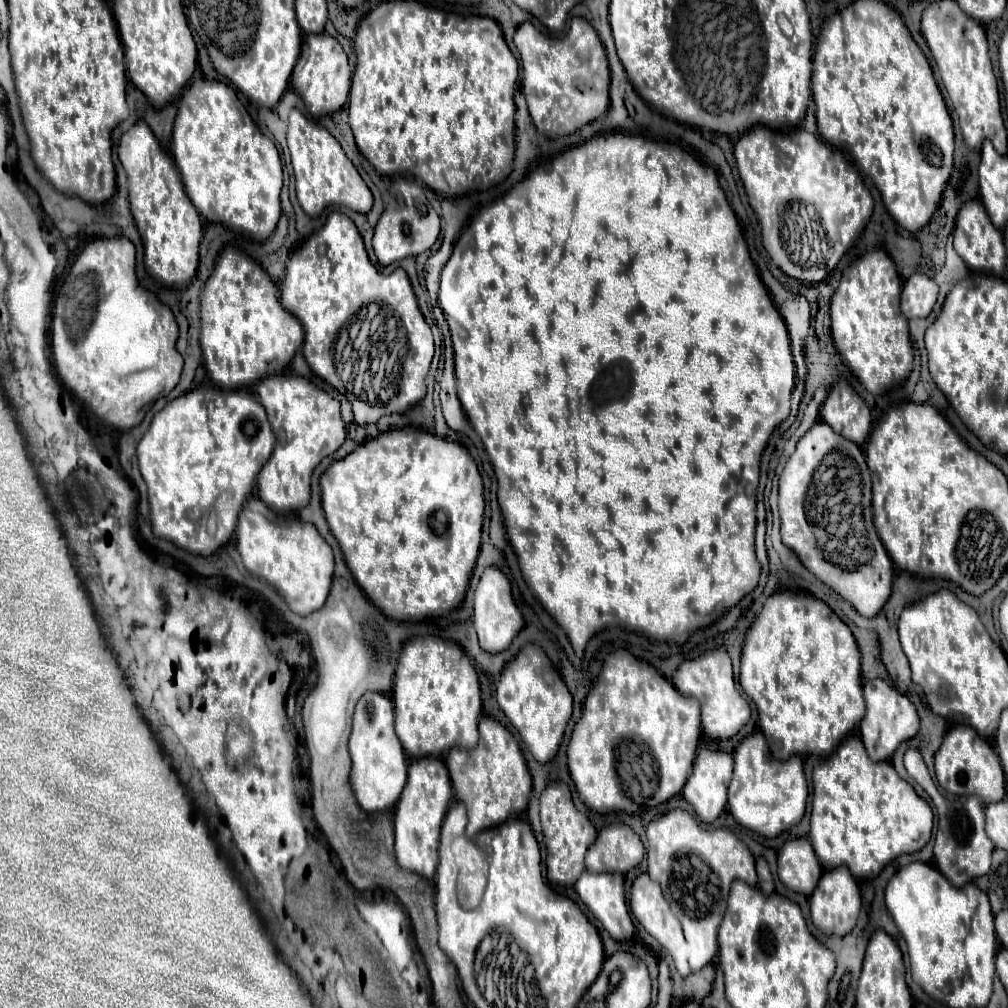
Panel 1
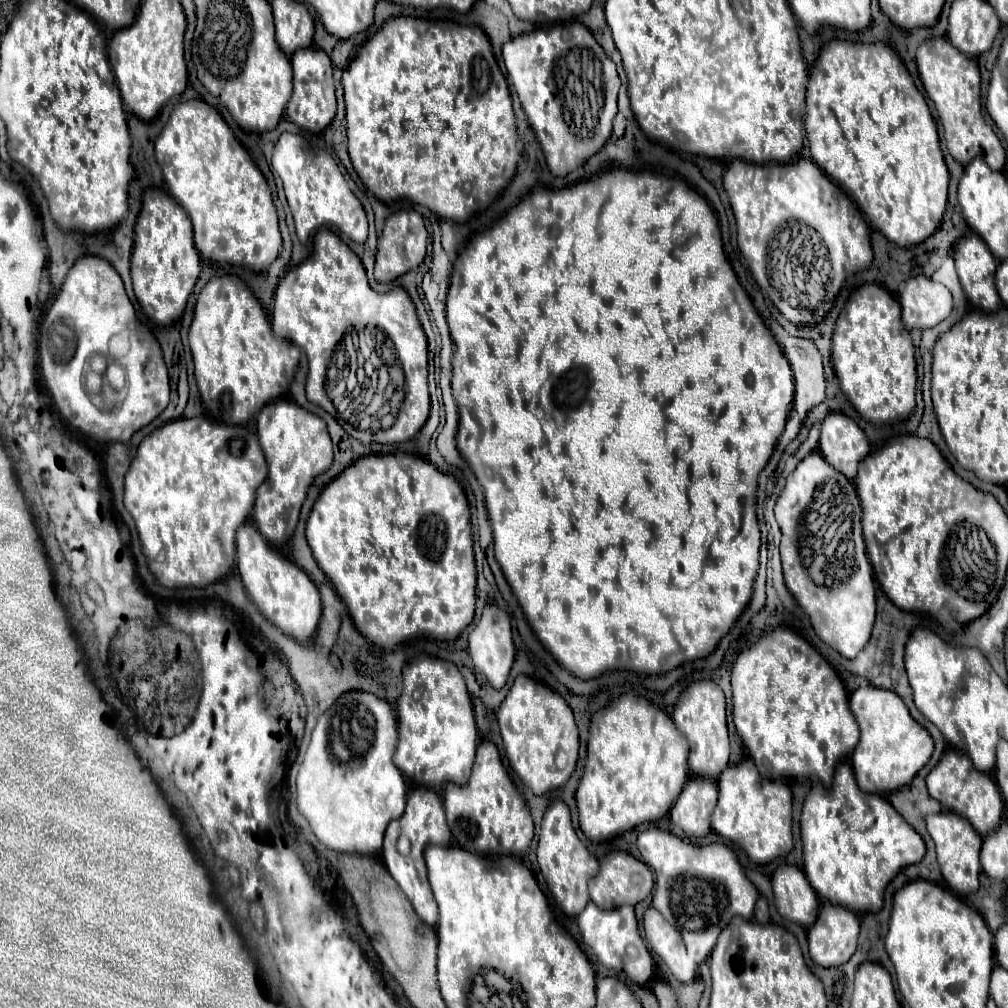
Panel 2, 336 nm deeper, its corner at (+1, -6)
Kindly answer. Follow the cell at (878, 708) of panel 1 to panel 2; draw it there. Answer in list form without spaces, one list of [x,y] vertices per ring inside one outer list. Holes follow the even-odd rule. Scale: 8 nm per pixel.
[[[857,688],[849,698],[849,706],[861,730],[861,740],[851,756],[857,786],[863,792],[871,794],[889,794],[893,790],[909,786],[915,774],[927,764],[933,754],[933,740],[929,732],[909,716],[907,706],[897,694],[883,688]]]

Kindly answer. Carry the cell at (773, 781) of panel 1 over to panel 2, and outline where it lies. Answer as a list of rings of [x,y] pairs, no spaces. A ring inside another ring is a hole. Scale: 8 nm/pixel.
[[[743,760],[721,772],[717,790],[719,802],[711,814],[711,828],[715,834],[737,844],[755,864],[769,864],[793,850],[791,790],[785,782],[763,782],[755,764],[751,760]]]

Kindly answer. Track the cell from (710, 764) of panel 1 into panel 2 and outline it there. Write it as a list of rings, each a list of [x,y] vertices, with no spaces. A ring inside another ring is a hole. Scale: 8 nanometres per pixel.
[[[689,778],[669,816],[687,838],[701,838],[711,832],[709,816],[717,804],[717,786],[713,780]]]

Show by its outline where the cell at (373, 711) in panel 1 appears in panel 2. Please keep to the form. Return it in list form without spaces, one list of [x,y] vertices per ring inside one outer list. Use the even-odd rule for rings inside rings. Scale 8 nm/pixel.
[[[369,692],[341,694],[313,728],[297,774],[297,810],[329,850],[379,856],[385,828],[406,807],[407,785],[393,764],[397,720],[391,706]]]

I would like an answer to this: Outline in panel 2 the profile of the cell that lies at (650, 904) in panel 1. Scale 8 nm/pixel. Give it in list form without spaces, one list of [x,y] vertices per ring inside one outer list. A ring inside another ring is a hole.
[[[653,906],[645,912],[643,928],[653,952],[663,958],[663,962],[681,982],[691,982],[697,974],[697,964],[687,958],[681,934]]]

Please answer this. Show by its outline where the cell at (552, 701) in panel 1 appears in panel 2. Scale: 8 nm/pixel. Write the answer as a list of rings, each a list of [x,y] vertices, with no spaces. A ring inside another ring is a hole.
[[[517,676],[505,702],[497,710],[497,718],[507,760],[535,796],[543,796],[569,780],[577,766],[579,734],[573,712],[559,694],[527,676]]]

